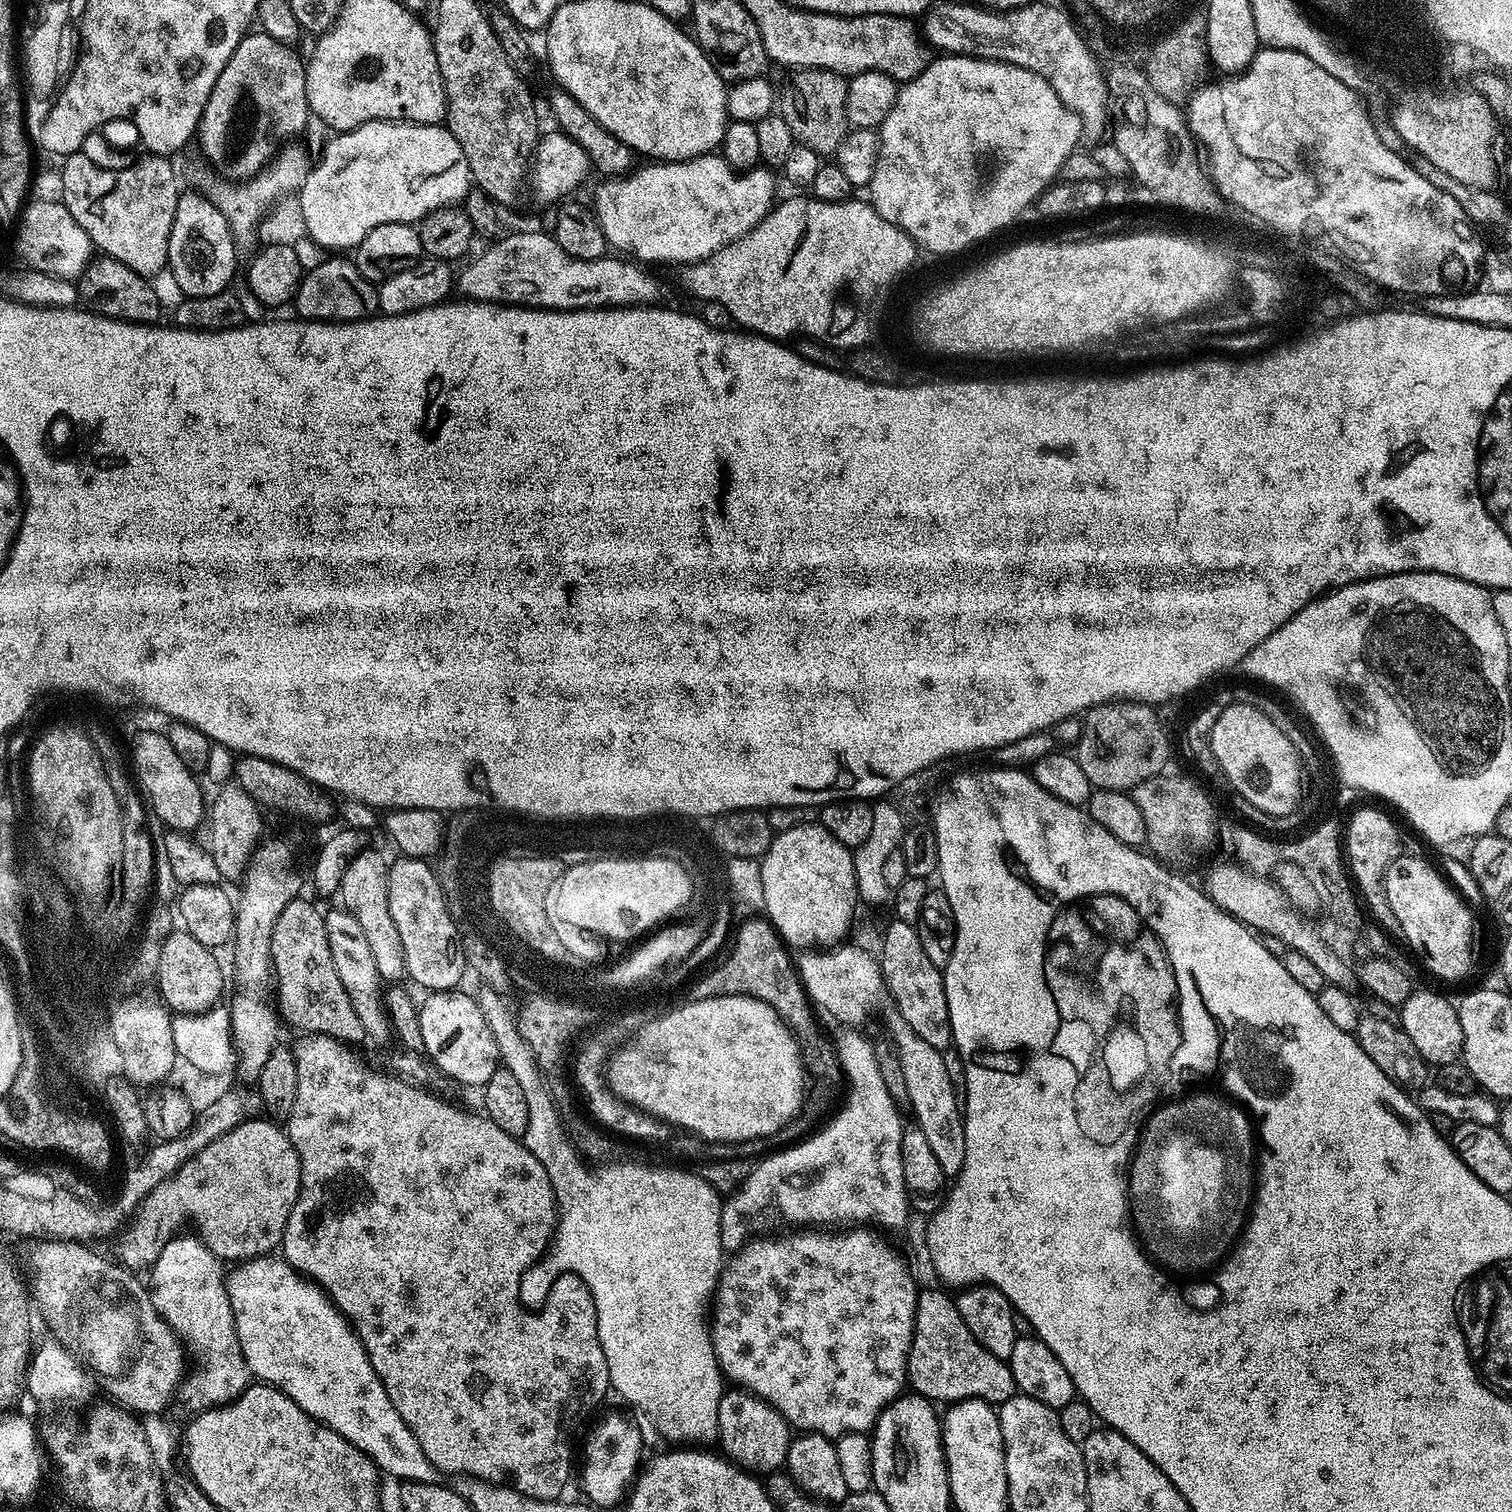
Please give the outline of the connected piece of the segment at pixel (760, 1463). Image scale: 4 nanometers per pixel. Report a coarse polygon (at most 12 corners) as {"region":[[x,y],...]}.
{"region":[[743,1390],[718,1402],[723,1455],[763,1478],[787,1465],[793,1429]]}

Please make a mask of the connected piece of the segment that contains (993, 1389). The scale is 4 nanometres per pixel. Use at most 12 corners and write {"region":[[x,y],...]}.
{"region":[[916,1298],[911,1391],[933,1402],[1017,1395],[955,1299]]}

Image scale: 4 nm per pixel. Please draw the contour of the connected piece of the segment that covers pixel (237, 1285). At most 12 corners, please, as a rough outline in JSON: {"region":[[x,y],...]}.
{"region":[[283,1258],[227,1273],[249,1373],[371,1456],[441,1483],[364,1344]]}

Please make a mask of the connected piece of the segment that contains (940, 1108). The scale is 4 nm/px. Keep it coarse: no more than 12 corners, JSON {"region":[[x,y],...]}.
{"region":[[905,1020],[888,1028],[915,1127],[945,1177],[966,1158],[945,1053]]}

